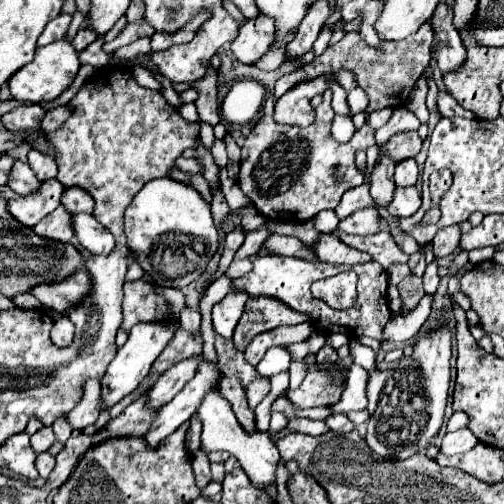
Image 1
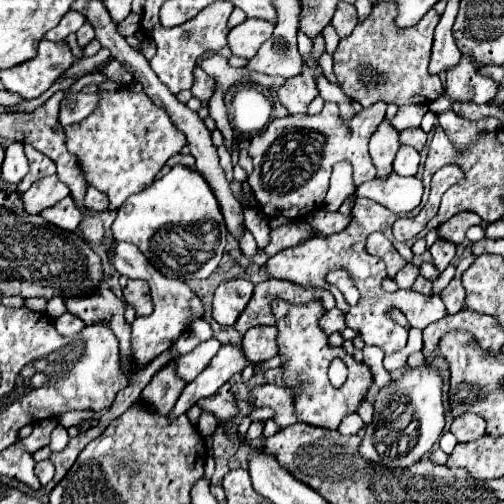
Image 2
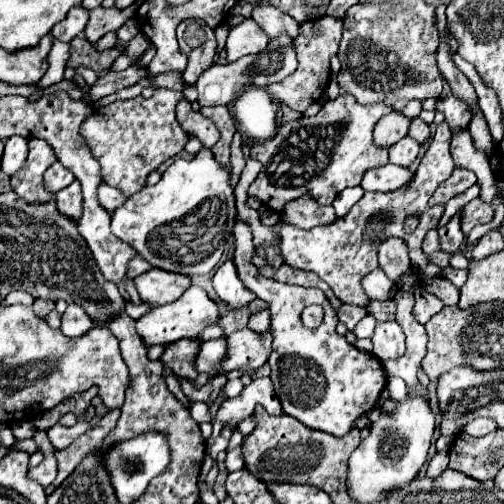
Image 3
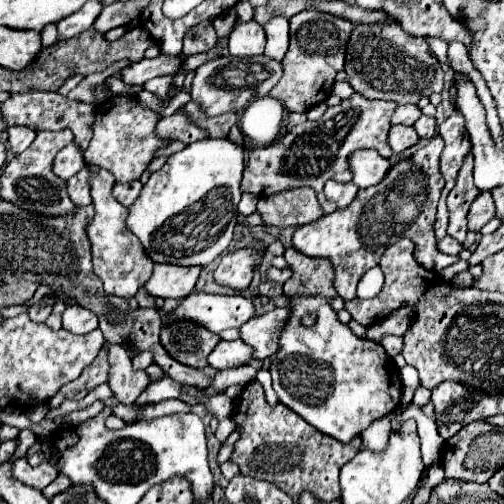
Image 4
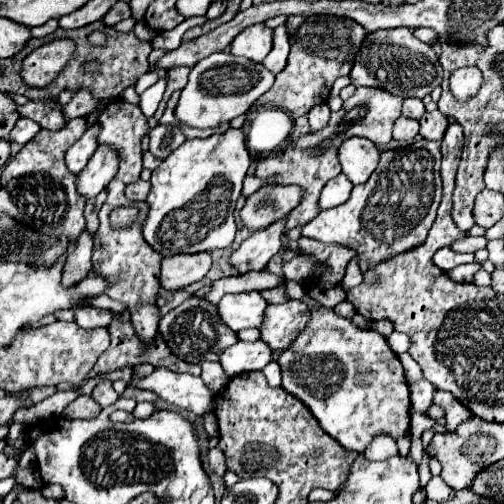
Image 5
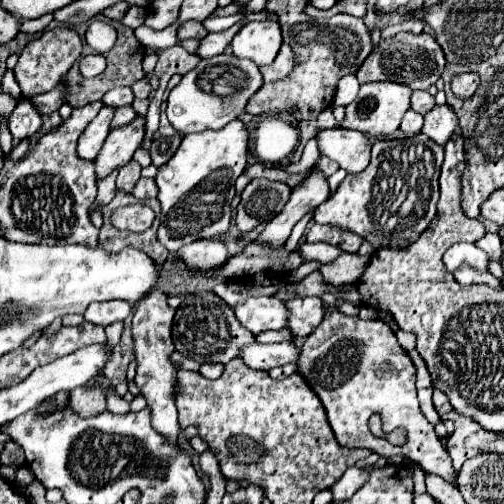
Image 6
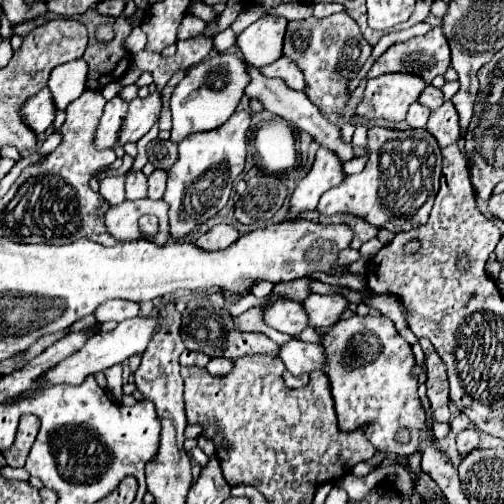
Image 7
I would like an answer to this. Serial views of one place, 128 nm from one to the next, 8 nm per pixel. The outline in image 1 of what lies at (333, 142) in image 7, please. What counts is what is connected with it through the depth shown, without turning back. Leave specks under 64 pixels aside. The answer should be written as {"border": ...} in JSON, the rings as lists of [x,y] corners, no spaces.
{"border":[[[416,186],[412,188],[396,188],[392,202],[386,206],[386,210],[392,216],[412,216],[418,208],[420,208],[420,194],[416,190]]]}

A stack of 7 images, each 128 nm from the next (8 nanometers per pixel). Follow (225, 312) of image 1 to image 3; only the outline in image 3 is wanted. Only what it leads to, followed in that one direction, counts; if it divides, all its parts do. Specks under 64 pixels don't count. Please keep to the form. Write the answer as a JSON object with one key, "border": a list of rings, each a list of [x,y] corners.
{"border":[[[226,260],[222,266],[218,266],[212,278],[212,286],[216,294],[230,304],[230,308],[240,308],[256,298],[256,294],[248,292],[248,288],[244,288],[242,280],[238,278],[234,260]]]}

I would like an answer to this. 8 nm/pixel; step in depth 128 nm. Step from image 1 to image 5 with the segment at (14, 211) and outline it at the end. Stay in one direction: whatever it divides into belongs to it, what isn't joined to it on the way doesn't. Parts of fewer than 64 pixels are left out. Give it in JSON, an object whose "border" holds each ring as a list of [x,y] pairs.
{"border":[[[92,124],[84,132],[84,136],[74,146],[70,146],[70,150],[66,152],[66,166],[68,166],[70,172],[78,174],[80,170],[84,170],[84,166],[92,158],[92,152],[98,146],[98,142],[96,142],[98,134],[100,134],[100,124]]]}

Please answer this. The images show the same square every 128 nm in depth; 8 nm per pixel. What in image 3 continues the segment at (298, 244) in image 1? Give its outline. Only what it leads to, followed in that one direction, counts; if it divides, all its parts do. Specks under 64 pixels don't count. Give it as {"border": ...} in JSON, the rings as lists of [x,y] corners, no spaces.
{"border":[[[234,134],[230,162],[232,162],[232,176],[230,176],[230,180],[232,180],[232,186],[234,186],[238,182],[238,178],[240,178],[240,172],[244,168],[244,164],[246,164],[246,158],[242,154],[242,136],[240,134]]]}

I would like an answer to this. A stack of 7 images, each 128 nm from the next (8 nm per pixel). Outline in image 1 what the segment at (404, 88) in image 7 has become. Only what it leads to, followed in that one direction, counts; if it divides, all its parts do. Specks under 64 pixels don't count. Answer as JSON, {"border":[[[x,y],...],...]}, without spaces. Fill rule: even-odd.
{"border":[[[326,90],[322,104],[316,108],[316,122],[308,128],[276,124],[272,116],[262,116],[248,134],[242,146],[238,182],[262,216],[276,222],[304,222],[320,210],[336,208],[346,190],[364,182],[362,172],[354,164],[354,156],[358,150],[368,150],[376,144],[374,128],[366,122],[360,130],[356,130],[350,142],[336,142],[330,134],[334,118],[330,102],[332,92]],[[334,168],[340,168],[342,174],[342,180],[338,182],[332,178]]]}

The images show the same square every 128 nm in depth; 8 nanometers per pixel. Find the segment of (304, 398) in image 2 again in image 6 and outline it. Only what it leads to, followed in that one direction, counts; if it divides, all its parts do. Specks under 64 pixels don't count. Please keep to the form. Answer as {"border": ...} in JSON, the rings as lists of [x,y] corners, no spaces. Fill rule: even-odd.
{"border":[[[328,310],[322,324],[300,348],[298,372],[320,396],[328,422],[342,446],[368,448],[386,458],[404,456],[406,460],[416,462],[426,474],[436,474],[456,486],[458,472],[452,468],[452,460],[448,460],[448,452],[436,436],[434,426],[420,410],[416,368],[386,322],[362,320],[358,316]],[[374,412],[382,416],[382,436],[374,436],[368,430],[368,418]],[[396,428],[404,428],[408,434],[404,446],[394,446],[386,440],[386,434]]]}

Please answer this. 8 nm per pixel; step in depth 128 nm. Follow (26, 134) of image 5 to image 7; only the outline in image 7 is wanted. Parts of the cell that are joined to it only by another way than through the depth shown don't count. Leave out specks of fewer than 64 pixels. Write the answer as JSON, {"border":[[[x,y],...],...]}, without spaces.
{"border":[[[42,88],[36,96],[32,96],[24,108],[22,108],[22,116],[24,116],[24,122],[36,132],[36,134],[42,134],[46,132],[54,118],[58,114],[58,108],[54,104],[54,98],[52,98],[52,92],[48,88]]]}

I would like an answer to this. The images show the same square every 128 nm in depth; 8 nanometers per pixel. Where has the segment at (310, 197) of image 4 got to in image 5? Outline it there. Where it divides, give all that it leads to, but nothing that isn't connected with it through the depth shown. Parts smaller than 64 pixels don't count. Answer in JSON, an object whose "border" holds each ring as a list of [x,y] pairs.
{"border":[[[266,184],[246,198],[244,208],[240,210],[240,220],[248,230],[262,230],[288,216],[298,206],[300,196],[302,188],[298,186]]]}

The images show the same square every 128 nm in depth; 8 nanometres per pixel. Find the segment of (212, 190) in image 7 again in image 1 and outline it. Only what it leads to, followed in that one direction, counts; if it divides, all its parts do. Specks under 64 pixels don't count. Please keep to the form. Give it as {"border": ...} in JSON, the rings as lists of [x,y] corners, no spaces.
{"border":[[[172,178],[150,180],[124,212],[126,244],[138,264],[160,286],[184,288],[198,280],[218,252],[218,228],[206,202],[194,186]]]}

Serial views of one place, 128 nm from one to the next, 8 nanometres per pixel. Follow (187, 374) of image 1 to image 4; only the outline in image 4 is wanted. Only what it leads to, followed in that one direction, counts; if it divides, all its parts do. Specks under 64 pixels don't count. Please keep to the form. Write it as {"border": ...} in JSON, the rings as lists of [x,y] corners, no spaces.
{"border":[[[222,340],[214,348],[214,352],[208,356],[210,366],[216,370],[228,370],[228,368],[244,366],[250,360],[252,360],[252,348],[248,348],[248,344],[244,344],[242,340],[234,340],[234,342]]]}

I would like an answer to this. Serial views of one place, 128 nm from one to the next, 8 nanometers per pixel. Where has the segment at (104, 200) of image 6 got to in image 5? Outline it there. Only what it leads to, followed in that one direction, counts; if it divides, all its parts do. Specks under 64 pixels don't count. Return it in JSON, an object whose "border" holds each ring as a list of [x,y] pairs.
{"border":[[[106,190],[100,192],[98,196],[94,196],[92,200],[86,202],[86,210],[84,210],[84,216],[86,216],[86,226],[88,226],[88,232],[96,232],[98,230],[98,212],[100,212],[100,206],[104,204],[106,200]]]}

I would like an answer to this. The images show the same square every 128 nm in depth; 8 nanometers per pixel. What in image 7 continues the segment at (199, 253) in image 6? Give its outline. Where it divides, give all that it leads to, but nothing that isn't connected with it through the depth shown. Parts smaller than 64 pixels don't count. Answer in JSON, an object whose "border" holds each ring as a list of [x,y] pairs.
{"border":[[[216,224],[212,230],[202,234],[196,244],[204,250],[220,250],[228,248],[236,238],[240,238],[240,232],[230,224]]]}

